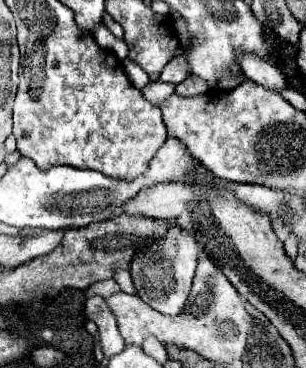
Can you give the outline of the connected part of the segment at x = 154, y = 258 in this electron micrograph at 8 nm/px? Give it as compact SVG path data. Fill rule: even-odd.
M172 225L168 229L166 237L158 237L156 241L148 243L130 263L130 275L136 285L138 297L148 303L152 309L164 313L164 315L178 315L184 311L184 303L190 293L194 269L198 259L198 245L196 239L190 235L188 229L182 225Z

